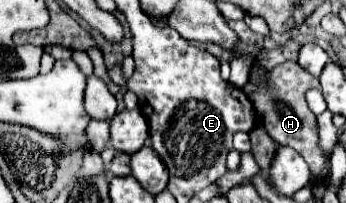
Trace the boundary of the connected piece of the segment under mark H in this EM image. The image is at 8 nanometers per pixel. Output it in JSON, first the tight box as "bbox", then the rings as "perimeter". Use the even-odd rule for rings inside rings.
{"bbox":[251,61,329,175],"perimeter":[[[285,61],[277,67],[273,67],[269,71],[269,79],[273,83],[273,91],[263,91],[263,93],[255,93],[251,97],[253,107],[257,111],[263,111],[263,127],[267,129],[269,137],[273,141],[277,141],[279,145],[287,145],[293,147],[309,165],[311,175],[321,175],[329,155],[321,149],[319,145],[319,127],[317,127],[317,117],[313,115],[313,111],[307,107],[305,101],[305,91],[319,87],[319,79],[313,77],[311,73],[307,73],[303,67],[299,67],[295,61]]]}

